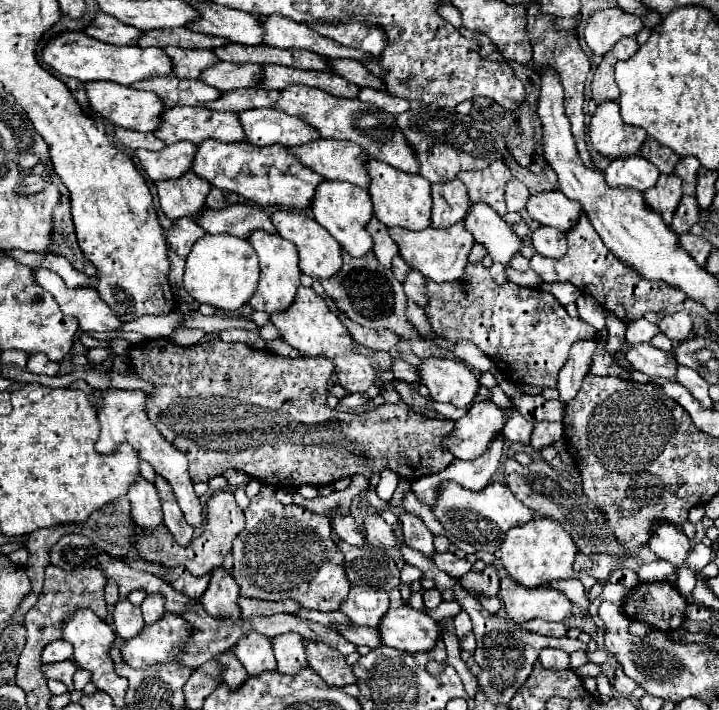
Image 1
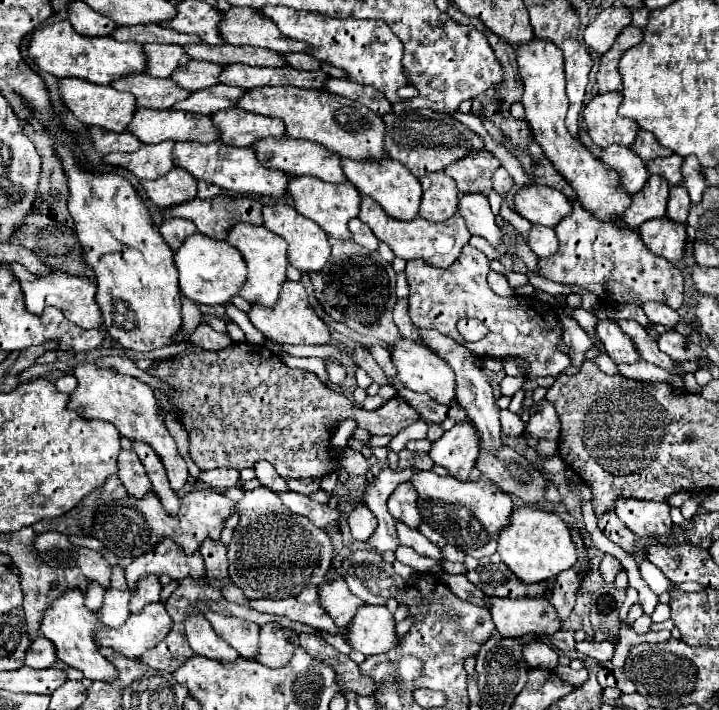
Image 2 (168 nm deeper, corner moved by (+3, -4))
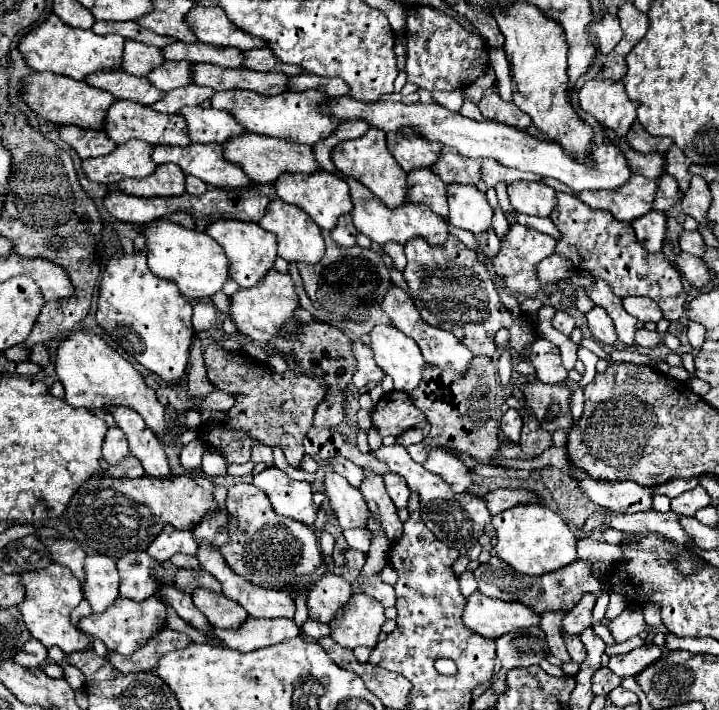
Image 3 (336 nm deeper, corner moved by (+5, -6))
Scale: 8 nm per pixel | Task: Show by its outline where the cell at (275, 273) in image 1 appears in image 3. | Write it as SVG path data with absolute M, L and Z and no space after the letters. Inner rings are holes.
M220 218L210 222L204 232L214 238L222 248L230 264L230 278L240 284L240 288L252 288L260 284L260 280L268 274L268 270L274 266L276 258L276 236L272 232L260 228L256 222L242 222L232 218Z

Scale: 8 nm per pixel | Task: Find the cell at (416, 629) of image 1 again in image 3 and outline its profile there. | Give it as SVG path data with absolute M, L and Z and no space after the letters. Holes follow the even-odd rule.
M354 594L328 622L332 638L346 648L376 646L384 624L384 608L368 594Z

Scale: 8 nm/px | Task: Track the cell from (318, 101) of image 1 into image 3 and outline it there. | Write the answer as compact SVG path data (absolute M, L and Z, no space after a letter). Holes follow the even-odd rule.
M228 90L228 92L216 92L208 100L204 100L202 108L216 108L232 114L240 126L244 126L248 132L276 136L300 144L316 144L324 138L328 138L338 124L336 118L328 118L320 110L320 102L324 100L324 92L316 90L304 90L304 92L284 92L280 96L264 96L256 92L244 92L244 90Z

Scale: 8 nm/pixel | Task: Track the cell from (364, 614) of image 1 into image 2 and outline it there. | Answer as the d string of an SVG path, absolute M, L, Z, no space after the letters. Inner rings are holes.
M336 578L332 584L322 586L320 590L320 604L330 614L330 618L336 622L336 626L348 626L352 618L358 612L358 606L364 606L364 602L350 594L346 582L342 578Z

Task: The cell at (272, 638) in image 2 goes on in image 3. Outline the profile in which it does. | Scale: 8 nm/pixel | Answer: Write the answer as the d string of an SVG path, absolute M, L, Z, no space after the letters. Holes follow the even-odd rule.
M248 616L244 624L232 630L224 628L212 628L214 634L228 646L238 652L252 652L258 648L266 648L278 642L284 642L288 638L300 636L298 626L290 618L280 620L268 620L268 618L252 618Z

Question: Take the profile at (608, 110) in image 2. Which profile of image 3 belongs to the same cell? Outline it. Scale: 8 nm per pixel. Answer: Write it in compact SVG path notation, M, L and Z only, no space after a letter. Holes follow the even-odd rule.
M588 80L578 96L582 110L590 112L604 128L612 128L620 138L626 136L636 120L638 104L626 96L622 80Z

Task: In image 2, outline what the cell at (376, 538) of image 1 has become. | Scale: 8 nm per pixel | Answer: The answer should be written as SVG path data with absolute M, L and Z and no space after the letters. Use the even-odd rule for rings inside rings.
M356 506L350 514L348 514L348 526L350 532L356 540L366 542L378 528L378 520L374 518L374 514L368 510L368 506Z

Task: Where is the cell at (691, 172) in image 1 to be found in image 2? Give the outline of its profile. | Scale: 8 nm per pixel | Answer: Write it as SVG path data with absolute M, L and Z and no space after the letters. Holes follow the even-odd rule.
M672 154L668 158L660 158L658 162L652 162L650 166L646 166L652 174L658 174L662 178L666 178L670 182L670 186L680 186L684 184L684 178L682 178L682 162L684 158L678 156L678 154Z

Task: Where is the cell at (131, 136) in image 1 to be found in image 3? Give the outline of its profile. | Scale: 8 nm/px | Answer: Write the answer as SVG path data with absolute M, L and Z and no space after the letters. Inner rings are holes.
M60 126L60 138L70 144L78 156L84 158L96 158L110 154L116 144L104 136L102 130L92 128L80 128L80 126Z

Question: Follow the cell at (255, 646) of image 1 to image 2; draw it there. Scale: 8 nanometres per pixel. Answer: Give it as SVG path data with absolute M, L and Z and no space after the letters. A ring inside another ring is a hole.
M210 612L206 620L212 624L214 632L224 638L242 658L246 660L256 660L258 654L258 636L260 636L260 626L242 618L232 618L232 616L222 616Z

